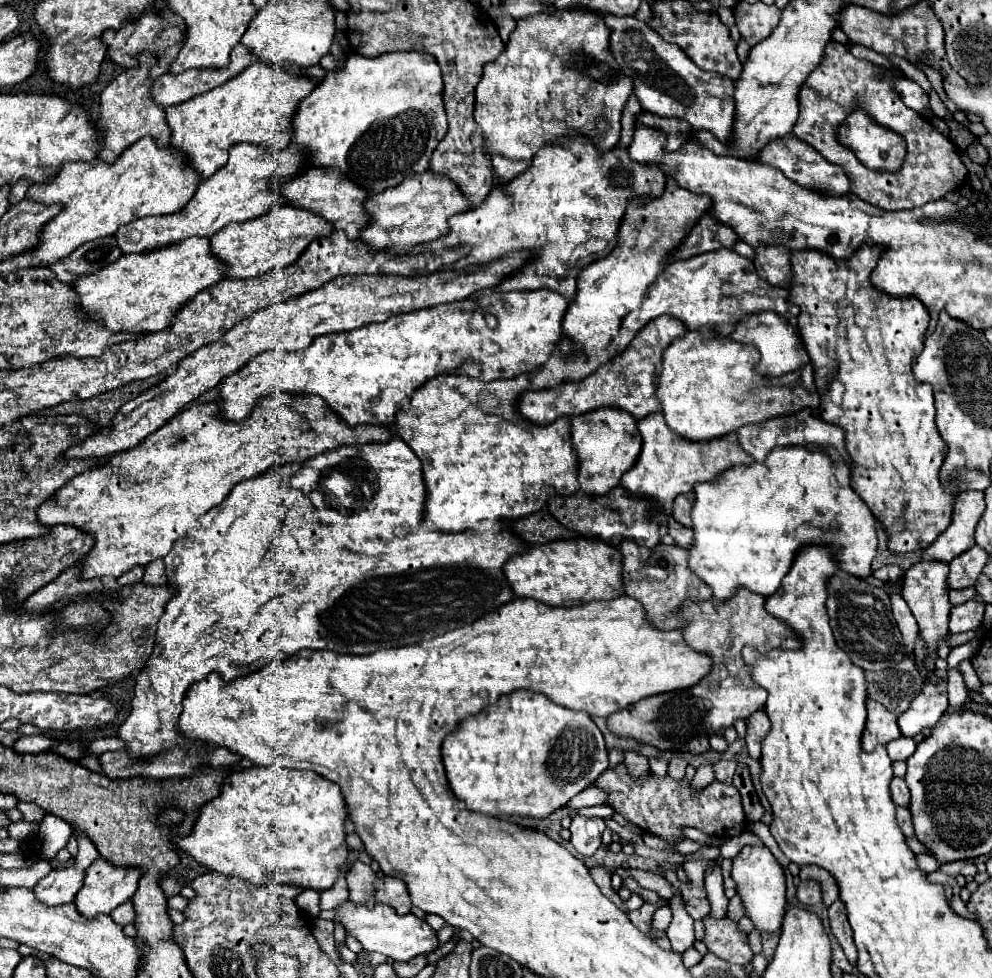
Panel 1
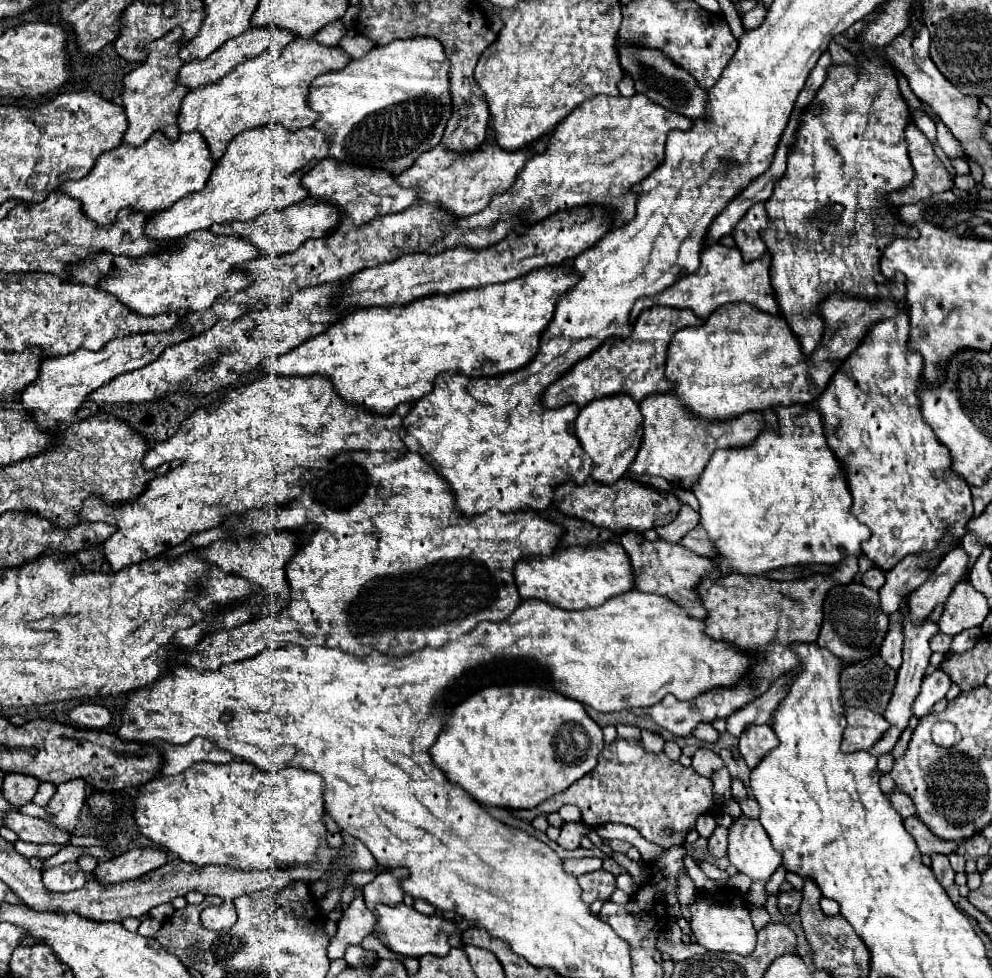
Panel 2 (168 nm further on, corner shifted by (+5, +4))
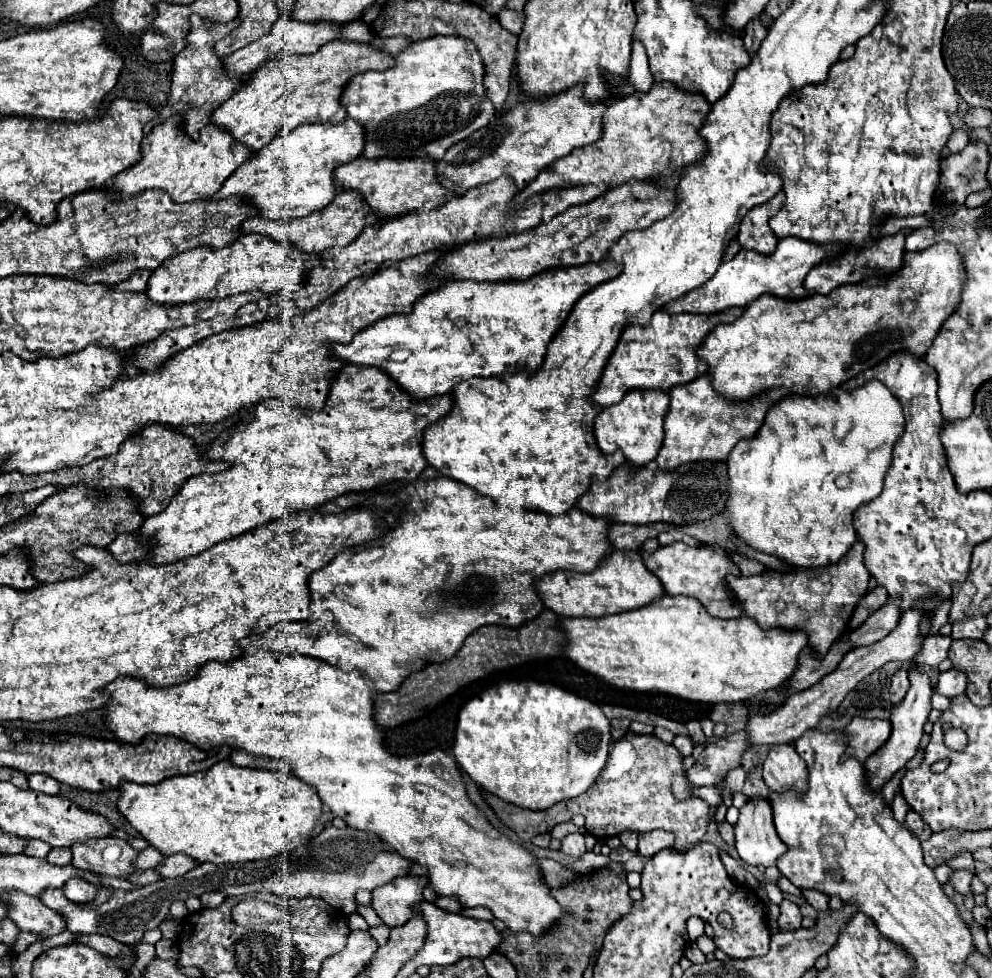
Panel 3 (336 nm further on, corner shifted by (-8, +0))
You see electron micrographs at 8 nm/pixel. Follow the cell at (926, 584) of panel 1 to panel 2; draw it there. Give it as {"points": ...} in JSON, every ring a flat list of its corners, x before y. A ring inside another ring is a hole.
{"points":[[909,617,905,619,905,623,903,623,903,635,905,635,905,643,903,643,903,665,901,665,901,669,897,671,897,683,895,683,895,687,893,687,893,695,891,695,889,707,887,707,885,713,883,713,883,717,885,717,891,725,889,725,889,729,885,731,885,735,881,737,881,741,877,741,877,745,873,745,873,747,869,749,869,753,873,753,873,757,879,757,879,755,889,753,889,751,895,747,897,739,901,737,901,733,907,729,909,719,911,719,911,715,913,715,911,705,913,705,913,699,919,695,919,685,921,685,921,679,925,677,925,669,927,669,929,657,931,657,929,639,931,639,933,635,937,635,937,633,939,633,937,623,933,623,933,621,929,621,929,619,923,621,919,627,915,627]]}

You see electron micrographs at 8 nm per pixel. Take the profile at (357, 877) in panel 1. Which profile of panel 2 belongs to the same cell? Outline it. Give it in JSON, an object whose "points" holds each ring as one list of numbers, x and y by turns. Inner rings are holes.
{"points":[[359,891,355,901,343,913,343,919,337,923,337,933,327,947,329,961,343,959,347,947,359,945,369,935,369,931,373,931,373,919,375,915,365,907,363,895]]}

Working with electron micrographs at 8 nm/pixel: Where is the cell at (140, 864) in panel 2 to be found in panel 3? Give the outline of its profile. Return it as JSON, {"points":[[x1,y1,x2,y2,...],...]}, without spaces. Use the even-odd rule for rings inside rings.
{"points":[[176,853,176,855,166,855,162,859,160,865,154,867,154,871,160,873,160,877,178,877,178,875,184,875,186,871,194,869,198,863,182,853]]}

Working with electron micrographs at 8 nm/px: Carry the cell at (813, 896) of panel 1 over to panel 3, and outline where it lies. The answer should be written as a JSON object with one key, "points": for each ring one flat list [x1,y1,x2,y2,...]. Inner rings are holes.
{"points":[[788,899,782,901,780,905,780,919,778,919,778,927,780,929,796,929,802,923,802,913,800,907]]}

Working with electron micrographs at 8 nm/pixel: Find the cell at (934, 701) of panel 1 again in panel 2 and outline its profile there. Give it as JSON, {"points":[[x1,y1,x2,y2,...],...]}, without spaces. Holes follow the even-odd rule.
{"points":[[935,669,931,675,927,675,921,683,921,693,917,695,913,703,913,715,923,717,929,713,929,709,945,697,945,693,951,687,951,679,941,669]]}

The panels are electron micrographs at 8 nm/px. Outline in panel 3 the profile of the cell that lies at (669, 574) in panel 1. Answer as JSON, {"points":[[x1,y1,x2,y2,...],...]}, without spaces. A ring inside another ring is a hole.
{"points":[[672,543,672,545,658,547,654,553,646,553,642,549,640,555,646,567,662,581,664,591,668,595,690,595,698,599,712,617,730,619,742,615,742,607,734,599,734,595,730,595,730,591,726,589,726,575,738,573,738,567,726,555,722,555,722,551,716,551,708,545,688,547,686,543]]}

